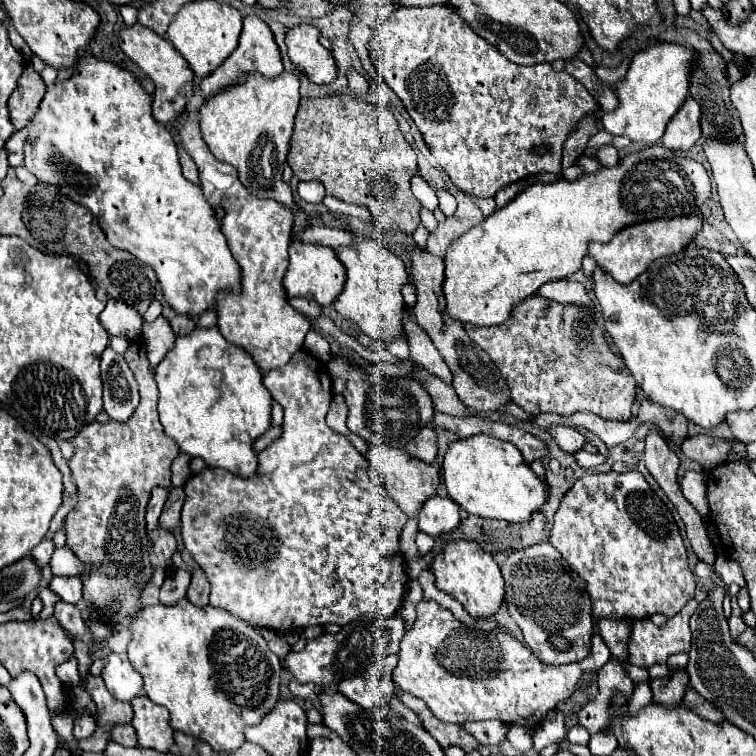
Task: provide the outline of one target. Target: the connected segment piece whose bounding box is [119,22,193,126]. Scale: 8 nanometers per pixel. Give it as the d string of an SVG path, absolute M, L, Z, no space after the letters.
M139 22L133 26L123 26L119 30L119 46L121 50L155 82L155 96L153 96L153 116L157 122L169 126L177 114L181 114L193 94L193 72L189 64L173 50L173 44L167 38L161 38L157 32L141 26Z

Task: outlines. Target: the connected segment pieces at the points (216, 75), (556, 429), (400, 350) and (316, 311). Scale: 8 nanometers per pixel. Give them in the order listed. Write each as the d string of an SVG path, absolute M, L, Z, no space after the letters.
M245 16L243 18L243 32L239 36L239 46L233 50L233 54L213 72L209 74L207 78L201 80L201 90L203 90L203 98L215 94L217 90L225 88L225 86L231 86L233 82L237 84L237 80L241 78L241 74L247 74L247 72L259 72L267 78L273 78L277 74L283 72L283 64L281 64L281 54L279 54L279 46L275 44L275 38L273 38L273 32L271 28L267 26L265 20L261 20L259 16Z
M565 424L549 426L549 428L547 428L547 432L549 432L549 434L551 434L551 438L559 444L559 448L561 448L561 450L571 452L571 454L579 452L579 450L583 448L583 444L587 442L587 438L585 438L581 432L577 432L575 428L569 428L569 426L565 426Z
M403 340L391 342L391 344L387 346L387 350L389 350L395 358L399 358L399 360L407 360L407 358L409 358L409 346L407 346L407 342L403 342Z
M289 298L289 304L297 310L297 312L303 312L307 316L319 316L321 314L321 308L317 302L309 300L309 298Z

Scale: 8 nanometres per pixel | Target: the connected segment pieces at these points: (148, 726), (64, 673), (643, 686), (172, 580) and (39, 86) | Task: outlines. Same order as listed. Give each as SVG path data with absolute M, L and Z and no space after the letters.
M137 696L133 706L133 728L137 734L137 746L157 752L169 752L173 746L173 728L169 726L169 712L157 706L147 696Z
M69 658L67 662L63 662L61 666L57 666L57 676L61 678L61 682L69 688L81 686L81 678L79 678L79 670L77 670L77 658Z
M649 682L635 684L633 698L631 698L631 704L629 704L629 714L637 714L649 702L651 702L651 686L649 686Z
M175 568L175 570L169 570L167 576L165 576L165 582L161 586L161 596L159 600L163 604L175 604L177 600L181 600L185 594L187 594L187 586L189 586L189 580L191 580L191 574L183 568Z
M27 64L21 78L19 78L19 84L17 84L13 96L9 98L11 122L17 130L21 130L21 128L25 128L25 124L29 124L35 110L39 108L43 94L45 94L45 82L33 70L33 66Z

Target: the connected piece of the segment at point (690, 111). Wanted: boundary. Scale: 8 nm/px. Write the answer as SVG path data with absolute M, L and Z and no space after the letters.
M687 98L681 104L681 110L669 120L669 126L663 134L663 142L669 150L689 150L699 138L701 138L701 128L699 128L699 104Z

